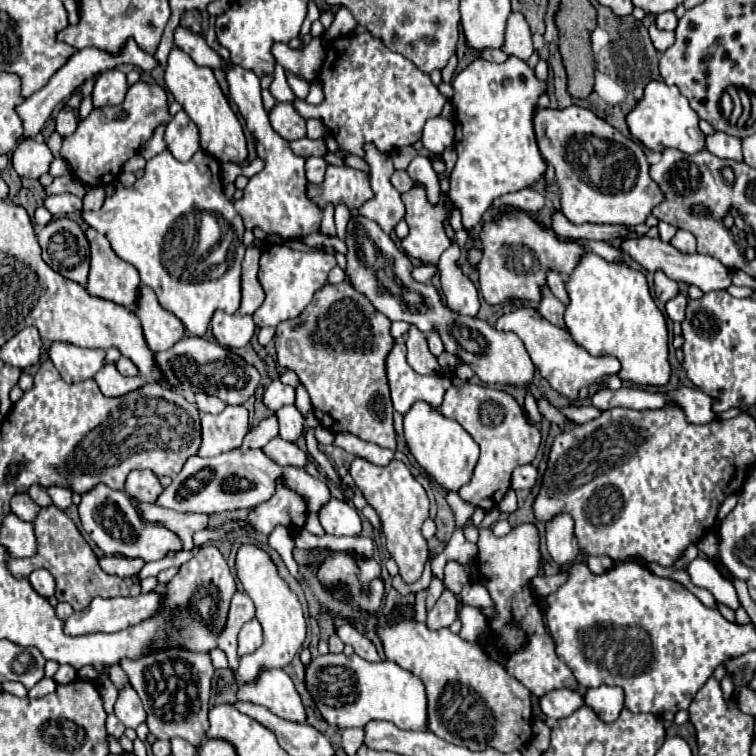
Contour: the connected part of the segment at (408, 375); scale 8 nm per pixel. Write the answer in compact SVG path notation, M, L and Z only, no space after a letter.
M396 339L394 347L386 357L386 377L388 377L394 409L402 415L418 399L438 409L444 397L444 391L450 387L450 381L444 375L440 377L438 373L434 373L424 377L412 371L412 367L406 363L404 339Z

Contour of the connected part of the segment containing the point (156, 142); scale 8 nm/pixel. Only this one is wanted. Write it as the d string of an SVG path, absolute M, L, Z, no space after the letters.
M158 125L152 138L148 140L140 149L139 153L146 160L154 157L154 155L157 155L166 149L166 145L164 145L164 129L166 129L164 125Z

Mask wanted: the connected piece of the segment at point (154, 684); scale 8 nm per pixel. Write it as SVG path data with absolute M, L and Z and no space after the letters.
M166 647L148 653L138 661L120 661L130 685L146 709L146 725L156 739L182 737L192 745L202 745L208 729L208 701L212 693L214 665L208 653L194 653L182 647Z

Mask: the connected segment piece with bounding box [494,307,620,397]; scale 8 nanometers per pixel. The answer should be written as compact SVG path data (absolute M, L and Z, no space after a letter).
M520 307L516 311L510 311L508 315L502 315L496 325L494 325L498 331L512 331L516 333L532 363L538 367L540 375L556 389L560 391L562 395L566 397L578 397L578 391L586 385L596 385L600 377L604 375L614 375L620 371L620 361L616 357L610 357L610 355L604 355L604 357L594 357L590 355L586 349L582 349L566 329L560 329L552 323L548 323L536 309L532 307Z

